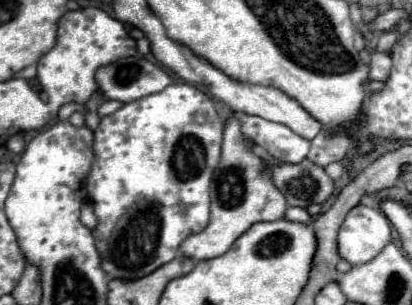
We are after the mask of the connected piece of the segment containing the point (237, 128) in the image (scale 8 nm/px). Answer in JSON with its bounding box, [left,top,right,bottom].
[181,116,287,260]

